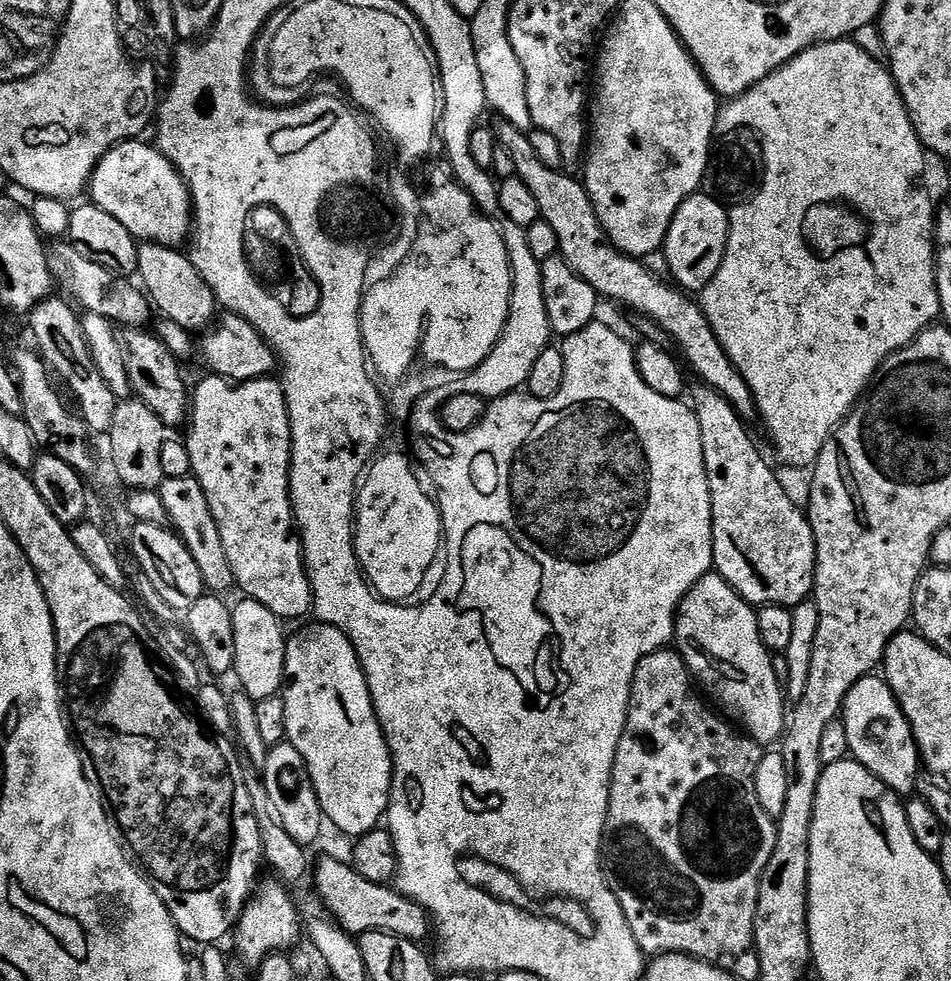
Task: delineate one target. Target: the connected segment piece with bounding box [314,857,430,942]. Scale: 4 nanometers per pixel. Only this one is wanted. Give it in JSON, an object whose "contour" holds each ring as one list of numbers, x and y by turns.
{"contour":[[323,857,315,865,315,891,324,900,324,906,332,913,332,919,346,932,389,932,407,940,424,942,430,932,428,911,395,887,367,881,357,869,334,858]]}

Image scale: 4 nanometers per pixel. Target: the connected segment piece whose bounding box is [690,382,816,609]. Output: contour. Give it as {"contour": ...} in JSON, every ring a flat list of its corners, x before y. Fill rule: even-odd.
{"contour":[[708,384,691,385,690,396,696,399,694,411,702,430,702,458,706,462,706,474,712,499,712,563,715,571,747,604,763,606,777,604,795,609,804,599,813,595,816,587,816,543,807,515,788,497,780,485,776,472,764,461,748,433,745,417,734,405,715,392]]}

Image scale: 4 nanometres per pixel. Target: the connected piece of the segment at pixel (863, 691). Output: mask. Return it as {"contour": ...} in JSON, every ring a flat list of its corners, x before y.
{"contour":[[883,675,864,676,852,687,844,699,842,719,851,759,870,770,870,774,877,776,897,796,915,797,922,776,920,748,894,690]]}

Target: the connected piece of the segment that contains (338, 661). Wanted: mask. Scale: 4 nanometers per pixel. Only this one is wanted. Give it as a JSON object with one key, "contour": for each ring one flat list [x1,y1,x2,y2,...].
{"contour":[[312,622,309,628,287,637,285,685,282,689,286,706,286,740,306,758,314,790,324,815,340,829,355,838,381,827,387,817,388,804,392,800,392,752,380,725,380,719,372,705,368,689,368,677,356,653,356,647,338,630,329,624]]}

